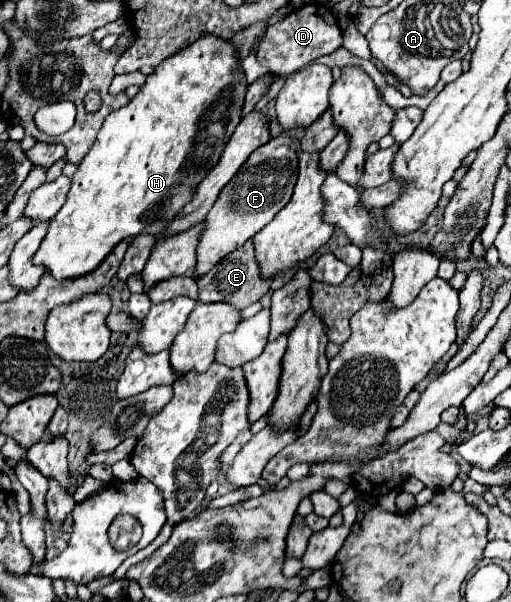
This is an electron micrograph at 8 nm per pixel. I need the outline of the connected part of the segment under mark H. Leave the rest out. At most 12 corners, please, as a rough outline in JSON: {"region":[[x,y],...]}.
{"region":[[212,34],[104,120],[32,262],[78,278],[160,234],[248,82]]}

